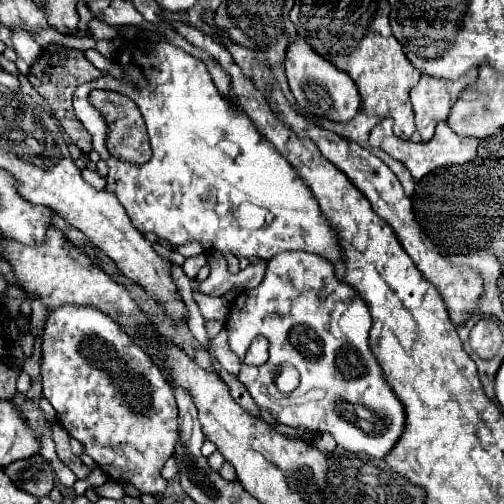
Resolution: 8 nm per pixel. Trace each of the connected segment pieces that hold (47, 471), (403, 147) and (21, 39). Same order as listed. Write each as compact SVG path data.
M32 455L28 459L14 461L4 471L16 487L20 487L22 491L36 495L36 497L50 495L50 491L54 487L52 467L42 455Z
M386 117L382 119L370 133L370 143L372 147L378 147L382 151L386 151L390 157L402 161L414 179L422 179L424 175L428 175L432 169L450 165L462 165L472 161L476 157L476 147L478 147L478 139L472 137L460 137L456 135L448 123L440 123L436 127L436 135L428 141L428 143L412 143L412 141L400 141L394 133L392 133L392 119Z
M12 31L12 43L14 43L18 57L24 59L28 65L34 65L42 57L42 47L34 39L30 39L30 35L24 31L20 33Z

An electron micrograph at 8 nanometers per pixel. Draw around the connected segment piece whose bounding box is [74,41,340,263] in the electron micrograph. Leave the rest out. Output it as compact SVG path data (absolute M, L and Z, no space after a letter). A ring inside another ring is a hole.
M160 41L150 51L136 45L128 47L128 51L122 51L118 57L118 65L124 79L104 75L102 79L84 83L74 91L74 113L92 133L92 147L110 167L106 191L118 197L140 233L156 233L158 237L176 245L198 241L206 253L216 249L222 255L238 253L242 257L272 259L282 251L310 251L330 259L332 263L340 261L336 235L322 217L316 199L310 195L310 189L298 177L294 167L276 151L276 147L260 137L250 119L246 119L244 111L228 105L200 59L166 41ZM92 89L118 91L138 105L152 145L152 159L146 165L124 165L106 151L106 123L88 103L88 93Z

